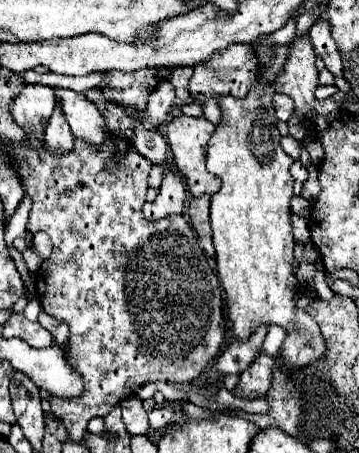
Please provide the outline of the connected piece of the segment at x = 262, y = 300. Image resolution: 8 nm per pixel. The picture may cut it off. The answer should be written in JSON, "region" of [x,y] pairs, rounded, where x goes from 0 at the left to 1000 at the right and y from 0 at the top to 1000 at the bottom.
{"region":[[[730,170],[702,188],[702,201],[685,219],[613,214],[607,232],[624,254],[624,272],[602,280],[585,316],[579,316],[579,355],[574,369],[585,382],[613,391],[618,413],[591,430],[585,448],[585,492],[596,514],[596,550],[602,550],[602,594],[613,611],[613,629],[624,638],[630,695],[641,704],[646,744],[663,753],[685,753],[724,717],[774,717],[797,726],[791,762],[769,784],[769,806],[819,823],[864,801],[891,797],[908,779],[908,757],[891,735],[880,709],[847,687],[825,678],[825,664],[841,647],[836,625],[819,611],[813,576],[819,576],[819,523],[808,497],[808,439],[813,439],[813,386],[802,382],[813,364],[813,347],[802,347],[780,320],[780,294],[769,280],[769,254],[758,236],[763,188],[735,192]]]}

